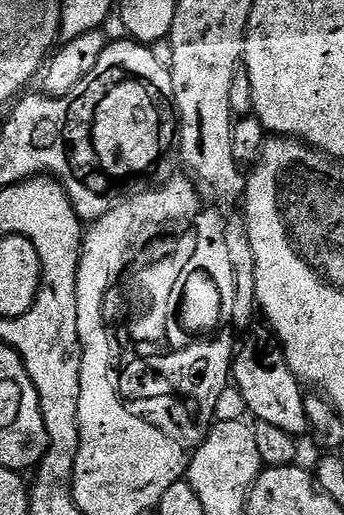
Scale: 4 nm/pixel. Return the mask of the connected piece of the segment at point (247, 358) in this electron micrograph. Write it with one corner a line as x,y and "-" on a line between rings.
264,330
258,336
253,336
239,351
232,357
233,366
232,383
243,394
243,402
248,415
254,421
262,420
271,426
291,434
295,438
310,431
307,410
305,409
306,393
297,375
291,370
291,366
285,357
285,351
277,342
277,337
272,331

